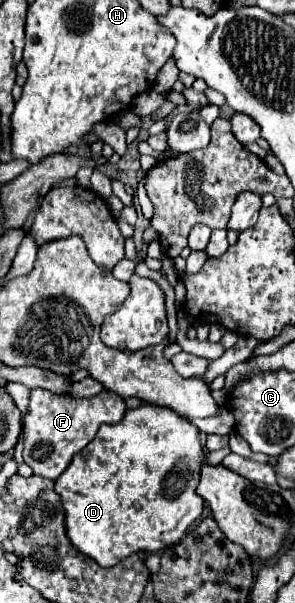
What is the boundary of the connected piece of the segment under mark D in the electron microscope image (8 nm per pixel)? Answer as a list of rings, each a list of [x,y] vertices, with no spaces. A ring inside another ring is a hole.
[[[143,403],[137,409],[127,409],[117,425],[101,425],[97,437],[85,451],[73,457],[71,465],[55,481],[55,491],[61,495],[67,513],[65,523],[71,545],[99,561],[101,567],[113,567],[135,551],[159,551],[167,545],[175,545],[203,513],[205,501],[195,491],[203,459],[201,431],[173,409]]]

